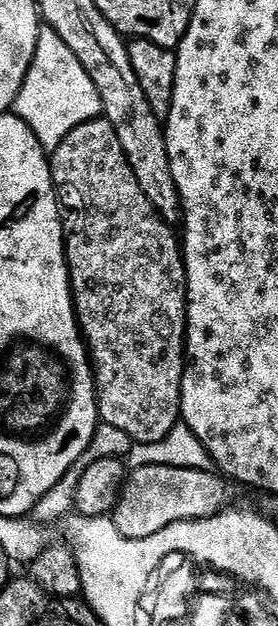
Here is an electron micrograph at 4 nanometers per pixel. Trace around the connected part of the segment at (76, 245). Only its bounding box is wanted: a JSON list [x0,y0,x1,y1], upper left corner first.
[51,118,188,444]

